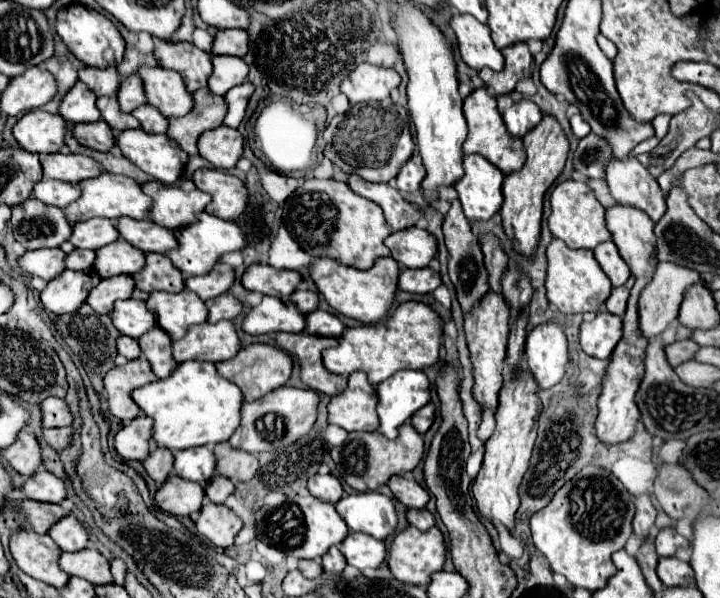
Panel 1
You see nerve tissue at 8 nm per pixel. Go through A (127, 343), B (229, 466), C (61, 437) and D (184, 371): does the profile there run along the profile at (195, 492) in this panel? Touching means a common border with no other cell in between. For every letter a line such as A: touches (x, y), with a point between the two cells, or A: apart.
A: apart
B: apart
C: apart
D: apart

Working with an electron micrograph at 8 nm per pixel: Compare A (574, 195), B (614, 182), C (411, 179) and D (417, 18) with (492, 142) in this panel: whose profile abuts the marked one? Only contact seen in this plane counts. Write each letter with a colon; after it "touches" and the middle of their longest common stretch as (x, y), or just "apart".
A: apart
B: apart
C: apart
D: touches (467, 126)

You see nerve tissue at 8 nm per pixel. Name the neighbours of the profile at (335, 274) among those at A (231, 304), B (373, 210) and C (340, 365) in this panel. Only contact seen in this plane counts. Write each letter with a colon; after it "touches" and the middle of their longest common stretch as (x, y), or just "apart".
A: apart
B: touches (349, 264)
C: touches (375, 322)

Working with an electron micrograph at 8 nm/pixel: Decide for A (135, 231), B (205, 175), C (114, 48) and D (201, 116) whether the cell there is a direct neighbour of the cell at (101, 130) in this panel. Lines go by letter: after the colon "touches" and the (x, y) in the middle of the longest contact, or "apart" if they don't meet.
A: apart
B: apart
C: apart
D: apart

